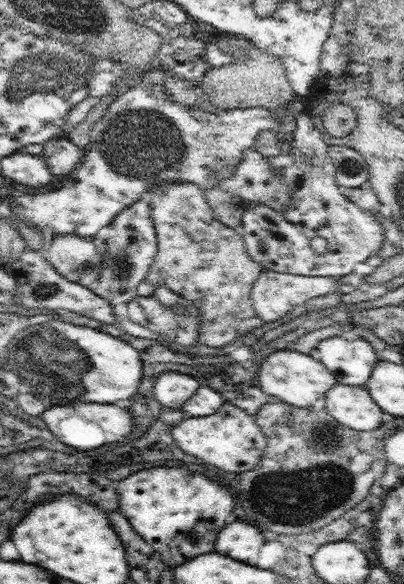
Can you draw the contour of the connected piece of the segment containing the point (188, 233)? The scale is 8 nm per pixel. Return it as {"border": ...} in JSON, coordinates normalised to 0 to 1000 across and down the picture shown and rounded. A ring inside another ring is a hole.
{"border":[[[394,313],[384,320],[376,320],[374,327],[364,327],[364,339],[369,342],[369,349],[374,353],[374,365],[379,373],[379,382],[389,397],[391,409],[391,428],[386,438],[381,440],[379,450],[371,454],[361,471],[361,481],[369,481],[374,488],[396,488],[396,485],[406,485],[413,495],[423,495],[428,502],[455,509],[465,515],[473,515],[485,527],[488,536],[493,536],[495,562],[493,562],[493,594],[495,601],[510,594],[532,596],[532,594],[552,594],[557,591],[567,591],[567,587],[577,587],[577,584],[587,584],[592,577],[601,577],[601,574],[621,572],[621,567],[646,560],[656,551],[651,551],[629,533],[621,510],[616,510],[616,503],[621,502],[621,493],[626,491],[626,485],[636,481],[636,474],[649,464],[656,464],[653,457],[636,450],[619,437],[611,433],[599,397],[584,390],[567,389],[557,385],[550,378],[530,373],[525,366],[522,353],[515,353],[512,339],[507,337],[505,327],[483,317],[480,313]]]}

